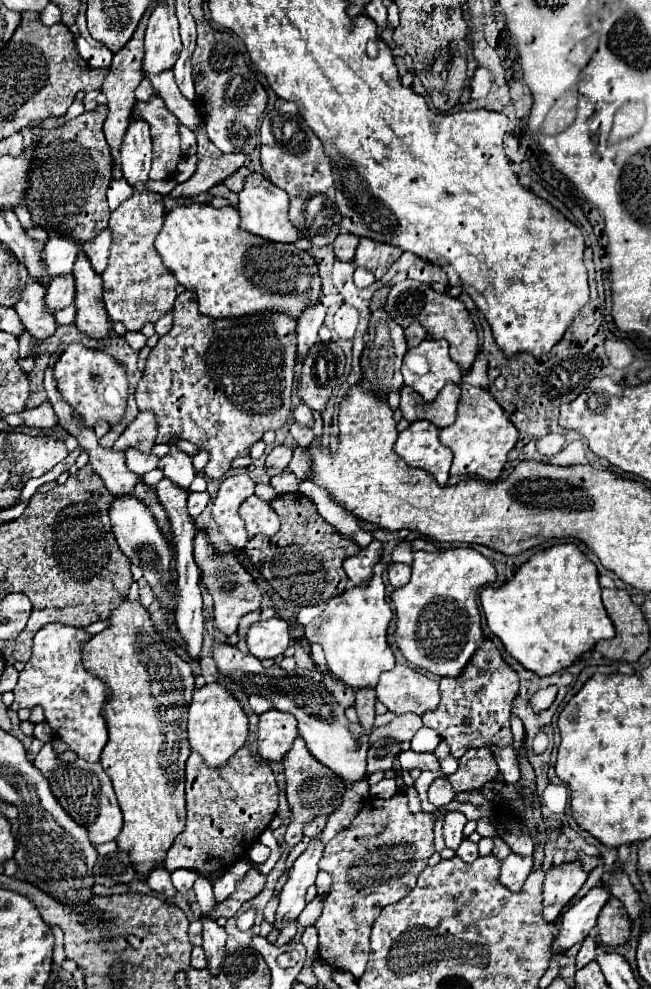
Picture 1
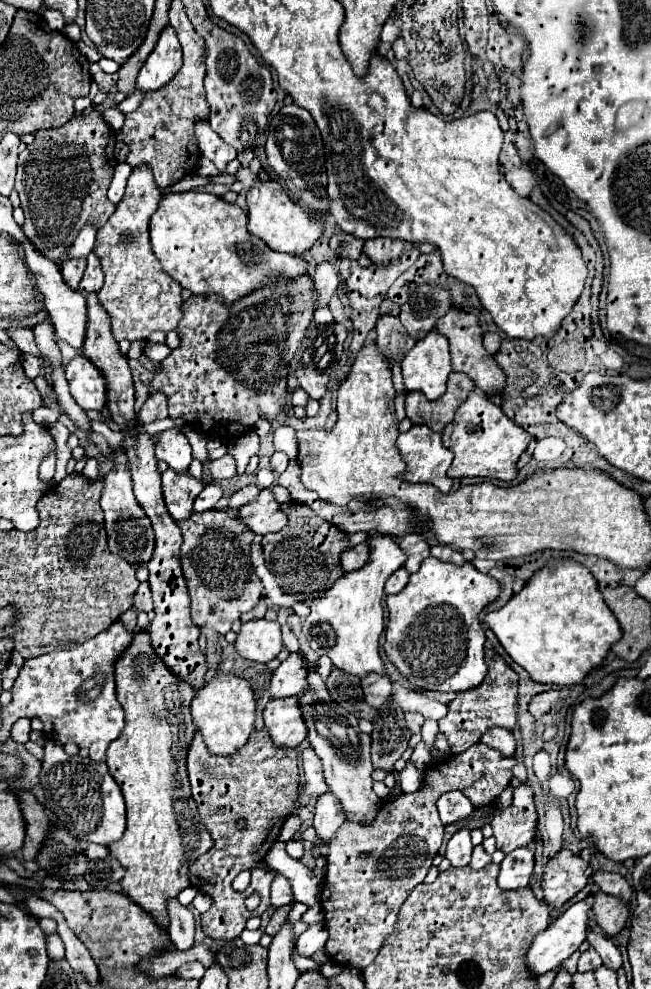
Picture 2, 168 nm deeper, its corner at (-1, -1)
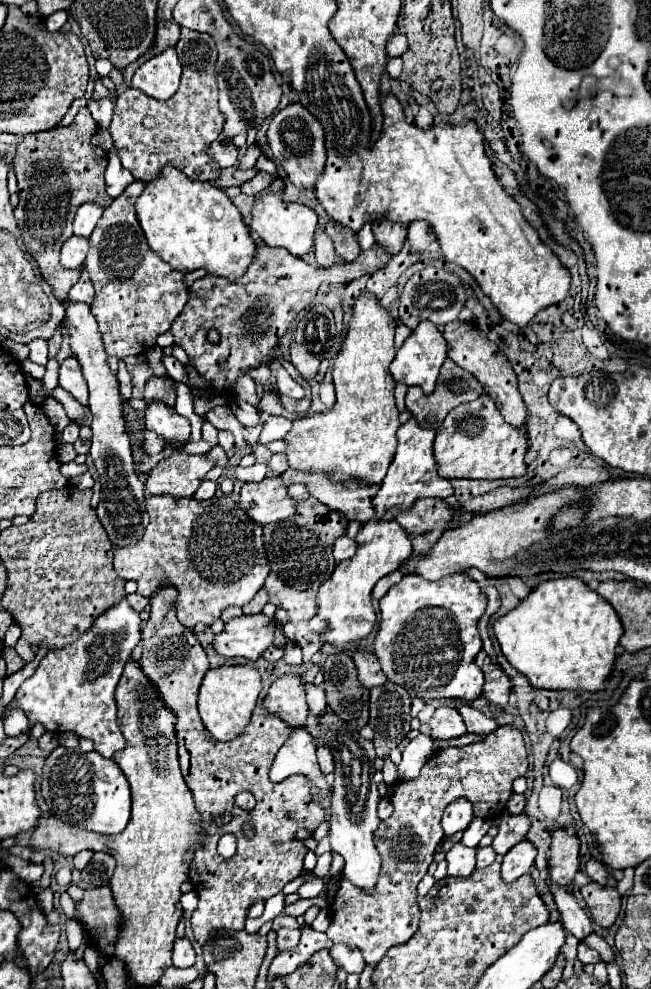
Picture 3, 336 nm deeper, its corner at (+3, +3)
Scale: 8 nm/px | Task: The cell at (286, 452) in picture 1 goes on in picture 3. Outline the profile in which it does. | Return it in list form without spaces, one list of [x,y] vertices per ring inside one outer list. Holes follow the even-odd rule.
[[[275,453],[275,455],[271,457],[271,461],[269,461],[269,469],[271,469],[273,473],[277,473],[277,475],[285,473],[285,471],[289,469],[287,455],[285,455],[285,453]]]

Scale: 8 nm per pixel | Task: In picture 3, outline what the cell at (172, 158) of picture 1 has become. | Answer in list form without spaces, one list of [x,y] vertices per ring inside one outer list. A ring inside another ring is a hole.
[[[181,29],[181,39],[175,49],[179,61],[183,63],[179,91],[167,101],[151,99],[137,89],[123,91],[115,99],[109,133],[113,137],[121,165],[143,183],[155,179],[159,169],[167,163],[175,165],[189,179],[215,181],[221,175],[221,167],[213,161],[207,149],[223,131],[223,115],[219,113],[217,103],[219,89],[215,81],[217,47],[207,33]]]

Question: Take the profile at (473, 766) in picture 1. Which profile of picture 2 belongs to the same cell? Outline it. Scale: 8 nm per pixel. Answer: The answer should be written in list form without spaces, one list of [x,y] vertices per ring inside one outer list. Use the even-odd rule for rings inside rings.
[[[475,743],[461,755],[429,765],[421,789],[385,803],[375,817],[375,825],[345,821],[337,829],[325,857],[327,875],[321,891],[325,929],[329,931],[325,951],[333,963],[363,971],[377,957],[383,939],[395,927],[399,907],[425,879],[441,847],[443,823],[435,807],[439,795],[459,790],[473,805],[489,805],[513,779],[513,765],[513,757],[503,757],[499,751]]]

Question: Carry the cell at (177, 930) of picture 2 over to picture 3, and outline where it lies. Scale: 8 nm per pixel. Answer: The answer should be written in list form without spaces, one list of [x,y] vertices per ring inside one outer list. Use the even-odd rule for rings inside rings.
[[[187,937],[175,939],[173,965],[179,967],[179,969],[185,969],[185,967],[193,967],[193,963],[195,963],[195,951],[191,947],[191,941]]]

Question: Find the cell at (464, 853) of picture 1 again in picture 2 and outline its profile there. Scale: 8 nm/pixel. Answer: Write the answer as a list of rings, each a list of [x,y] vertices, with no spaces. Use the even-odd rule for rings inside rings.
[[[477,845],[477,847],[473,849],[473,855],[471,855],[471,863],[469,863],[469,867],[471,867],[471,869],[483,869],[487,863],[491,863],[491,857],[483,851],[481,845]]]

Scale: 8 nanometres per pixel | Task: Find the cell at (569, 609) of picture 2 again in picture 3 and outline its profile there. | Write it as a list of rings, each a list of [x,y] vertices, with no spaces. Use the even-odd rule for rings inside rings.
[[[577,577],[543,581],[513,611],[497,619],[495,637],[505,659],[537,689],[603,691],[611,675],[623,625],[615,609]]]

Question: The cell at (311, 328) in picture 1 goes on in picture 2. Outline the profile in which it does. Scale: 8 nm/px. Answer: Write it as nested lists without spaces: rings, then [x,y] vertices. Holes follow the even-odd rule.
[[[331,263],[317,265],[315,271],[313,271],[313,285],[315,285],[315,295],[317,295],[317,301],[315,301],[313,309],[319,309],[319,307],[327,305],[337,291],[339,279],[337,279],[335,267]]]

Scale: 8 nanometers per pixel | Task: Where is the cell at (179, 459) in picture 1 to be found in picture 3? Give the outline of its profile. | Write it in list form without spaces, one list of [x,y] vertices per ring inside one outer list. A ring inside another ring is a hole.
[[[153,401],[153,403],[147,403],[143,413],[145,413],[145,429],[159,433],[167,443],[183,445],[189,441],[189,435],[191,435],[189,419],[179,415],[173,407]]]

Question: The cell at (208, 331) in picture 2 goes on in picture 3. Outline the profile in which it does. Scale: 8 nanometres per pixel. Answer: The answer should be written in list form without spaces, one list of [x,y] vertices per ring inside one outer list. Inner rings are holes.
[[[257,243],[255,257],[239,281],[205,275],[191,285],[185,309],[171,325],[175,345],[187,351],[195,369],[207,383],[211,383],[213,391],[219,391],[223,397],[231,399],[233,383],[243,375],[243,369],[271,363],[269,355],[277,347],[277,341],[285,335],[289,323],[299,315],[299,311],[313,303],[313,297],[323,281],[349,283],[357,277],[373,273],[375,269],[381,269],[389,259],[391,253],[383,245],[375,243],[369,251],[361,251],[353,263],[313,267],[287,253],[287,249],[271,249]],[[209,331],[219,333],[217,343],[209,341]]]

